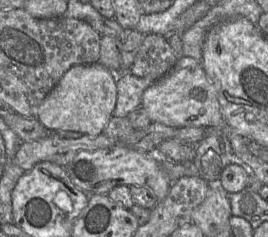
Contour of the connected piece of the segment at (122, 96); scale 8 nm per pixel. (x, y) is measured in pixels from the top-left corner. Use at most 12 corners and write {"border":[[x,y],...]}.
{"border":[[129,71],[116,75],[113,116],[127,117],[142,107],[153,81]]}

